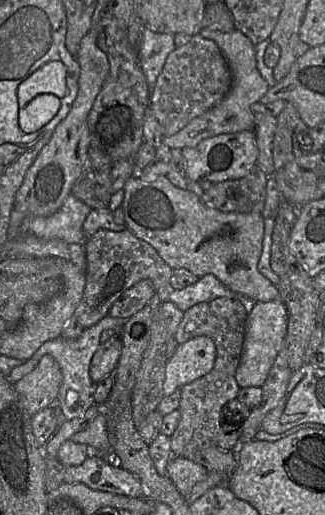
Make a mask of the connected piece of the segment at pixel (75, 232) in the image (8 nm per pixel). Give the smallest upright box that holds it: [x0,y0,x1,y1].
[22,194,91,245]

